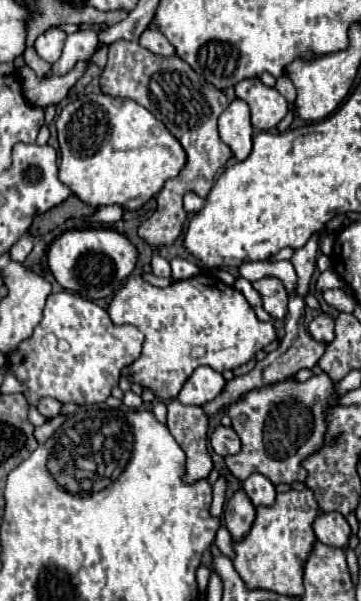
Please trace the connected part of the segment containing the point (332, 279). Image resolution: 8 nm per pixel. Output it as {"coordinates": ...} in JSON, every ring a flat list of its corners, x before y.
{"coordinates":[[326,269,320,279,317,279,315,288,319,292,324,292,326,289,334,289,334,287,342,287,344,281,338,277,338,273,334,273,334,269]]}

